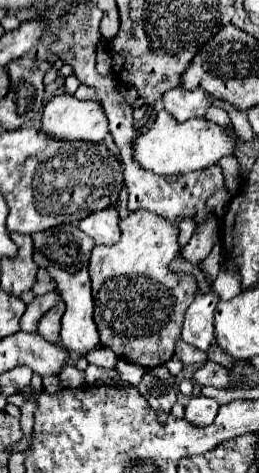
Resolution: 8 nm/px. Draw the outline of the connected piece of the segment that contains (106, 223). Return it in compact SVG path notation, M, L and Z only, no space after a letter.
M116 203L116 205L110 205L110 209L92 213L86 219L82 219L78 223L78 227L86 235L90 235L96 241L96 245L114 245L114 241L118 241L118 237L120 237L118 207L120 205Z

